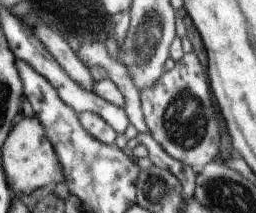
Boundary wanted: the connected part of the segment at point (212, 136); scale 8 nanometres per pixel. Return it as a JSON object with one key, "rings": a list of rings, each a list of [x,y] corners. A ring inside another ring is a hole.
{"rings":[[[194,52],[186,53],[171,71],[140,91],[144,119],[153,139],[173,159],[200,171],[219,155],[219,125],[213,111],[205,67]]]}

